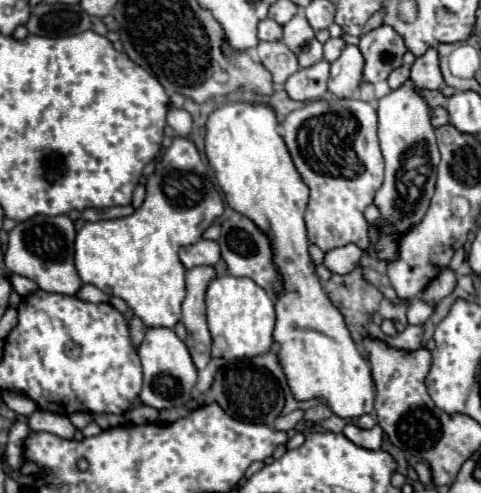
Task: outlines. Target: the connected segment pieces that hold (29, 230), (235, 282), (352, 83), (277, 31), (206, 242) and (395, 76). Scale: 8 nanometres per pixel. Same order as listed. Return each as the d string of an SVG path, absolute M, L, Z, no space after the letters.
M67 215L57 217L33 217L25 223L15 225L9 233L9 245L5 251L5 265L9 271L33 279L39 289L47 293L59 293L67 297L75 297L81 289L81 279L75 271L73 263L73 243L75 243L75 227Z
M221 275L207 289L207 323L213 339L213 357L243 359L263 355L273 345L275 305L273 299L249 277Z
M347 45L341 57L331 63L331 77L329 77L329 93L333 97L349 97L353 95L363 79L363 57L357 45Z
M269 17L259 21L259 25L257 25L257 37L261 41L279 41L281 35L283 35L283 27L277 21L273 21Z
M201 239L193 245L181 247L179 259L185 265L185 269L193 269L197 265L215 265L219 261L219 245L211 239Z
M399 67L399 69L395 69L395 71L389 75L387 83L389 83L391 89L395 89L395 87L401 87L407 79L409 79L409 69L407 69L407 67Z

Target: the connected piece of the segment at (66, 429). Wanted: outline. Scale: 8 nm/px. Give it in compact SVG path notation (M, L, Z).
M37 409L29 417L29 427L31 427L31 431L37 431L37 433L45 431L45 433L57 435L61 439L73 439L73 435L75 435L75 427L67 415L55 415L55 413L43 411L43 409Z

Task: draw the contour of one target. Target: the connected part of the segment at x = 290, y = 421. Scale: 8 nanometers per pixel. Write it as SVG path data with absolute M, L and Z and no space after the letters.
M291 411L291 413L287 413L287 415L281 415L281 417L273 423L273 427L279 429L279 431L289 431L289 429L297 427L297 423L299 423L301 419L303 419L303 411Z

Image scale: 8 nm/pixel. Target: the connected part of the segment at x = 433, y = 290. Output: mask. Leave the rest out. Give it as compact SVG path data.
M443 269L431 283L429 287L419 295L425 303L429 305L437 305L443 297L451 295L451 291L457 285L457 273L453 269Z

